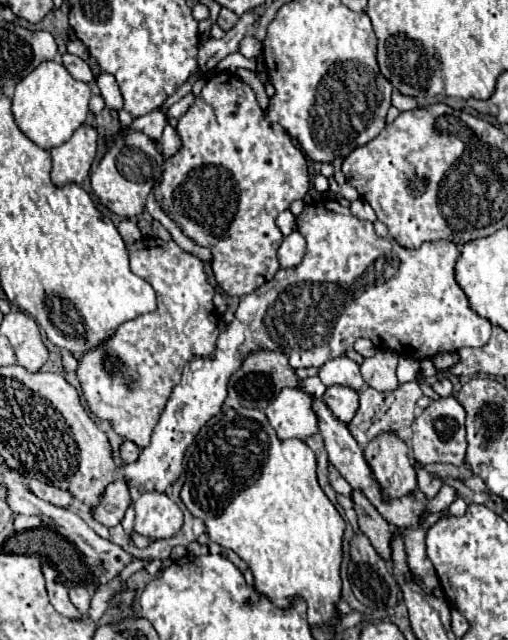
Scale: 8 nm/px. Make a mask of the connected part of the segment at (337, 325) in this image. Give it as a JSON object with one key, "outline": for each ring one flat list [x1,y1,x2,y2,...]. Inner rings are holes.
{"outline":[[336,200,310,204,296,218,298,232,306,238,306,256,296,268,282,268,276,276,264,282,258,290,244,296,236,310,236,320,228,324,216,344,216,358,194,358,186,364,182,382,174,388,170,402,166,404,152,442,140,452,134,464,122,466,122,476,128,486,138,492,158,490,164,492,182,472,182,458,186,448,196,438,198,430,220,412,226,398,226,384,230,376,240,368,242,360,256,350,284,352,294,370,320,368,326,360,342,356,358,338,368,338,380,350,392,350,398,356,412,356,416,360,432,358,438,352,456,352,466,346,486,346,490,340,492,324,480,318,468,302,454,278,454,260,458,258,458,246,450,240,434,240,422,244,418,250,402,248,394,238,380,238,374,232,374,224,356,218,350,208,340,206]]}

